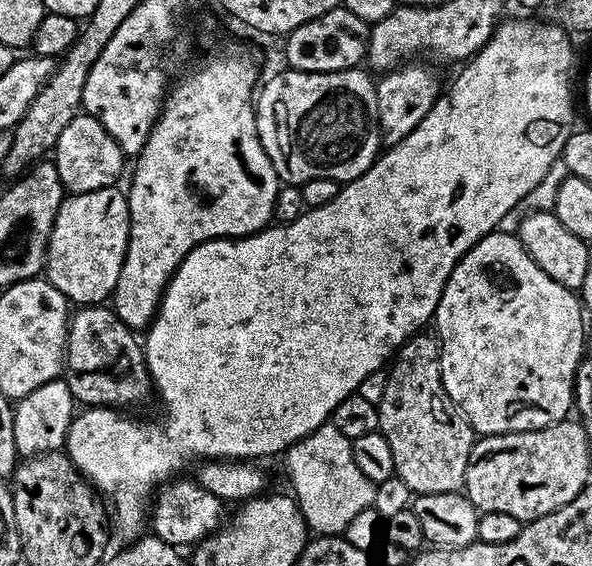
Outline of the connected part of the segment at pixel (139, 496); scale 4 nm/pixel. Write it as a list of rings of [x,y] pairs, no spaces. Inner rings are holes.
[[[521,16],[525,18],[509,18],[498,21],[496,30],[493,31],[492,36],[487,40],[485,47],[472,58],[464,63],[465,66],[457,74],[457,79],[449,86],[449,91],[442,93],[435,100],[435,104],[431,108],[431,112],[427,112],[427,116],[423,120],[419,120],[419,124],[415,124],[415,128],[411,132],[407,132],[407,136],[403,136],[403,140],[399,140],[399,144],[388,147],[377,159],[371,164],[371,168],[367,168],[367,172],[363,172],[363,176],[359,176],[355,180],[344,183],[341,191],[335,196],[335,200],[327,200],[327,204],[322,206],[311,206],[306,209],[305,213],[299,215],[295,220],[284,224],[273,224],[268,228],[260,230],[257,234],[248,234],[246,238],[216,238],[210,242],[199,244],[187,255],[179,264],[179,268],[173,273],[173,279],[170,280],[169,285],[165,287],[165,294],[161,298],[161,306],[157,309],[157,315],[153,317],[152,322],[149,323],[147,329],[143,334],[143,349],[145,352],[145,363],[149,369],[149,381],[152,389],[161,397],[161,406],[165,409],[165,419],[162,422],[136,422],[133,418],[124,418],[124,413],[118,412],[116,409],[108,406],[95,406],[92,408],[85,408],[74,417],[73,422],[69,425],[69,434],[65,438],[65,445],[63,447],[69,459],[75,464],[75,468],[83,477],[88,478],[93,483],[94,487],[107,499],[108,505],[111,507],[111,518],[114,523],[117,522],[126,530],[127,533],[136,535],[140,528],[141,522],[146,521],[147,518],[147,503],[150,501],[151,495],[154,493],[155,487],[158,484],[164,483],[166,480],[172,479],[174,476],[180,475],[181,470],[185,466],[185,462],[189,462],[192,458],[196,460],[261,460],[257,458],[265,458],[268,454],[280,455],[282,452],[294,446],[303,436],[307,436],[311,432],[315,432],[315,428],[326,425],[332,419],[335,408],[339,408],[339,404],[343,404],[343,400],[347,400],[349,394],[355,394],[359,388],[359,384],[363,384],[363,379],[366,376],[371,376],[371,372],[382,369],[396,355],[397,351],[407,341],[407,339],[418,333],[419,328],[425,321],[432,319],[437,313],[437,305],[441,299],[443,288],[447,284],[447,280],[451,276],[451,272],[455,268],[455,264],[459,264],[459,260],[472,246],[481,238],[486,238],[489,234],[494,233],[498,229],[497,226],[545,177],[549,174],[549,169],[553,165],[558,165],[559,159],[564,152],[564,145],[567,143],[569,135],[575,130],[573,124],[573,94],[569,91],[569,69],[573,66],[573,46],[569,43],[570,35],[567,33],[566,27],[560,24],[549,22],[532,22],[532,17]]]

